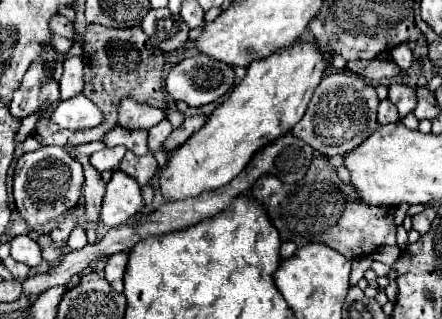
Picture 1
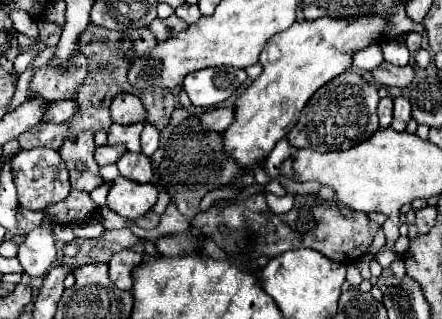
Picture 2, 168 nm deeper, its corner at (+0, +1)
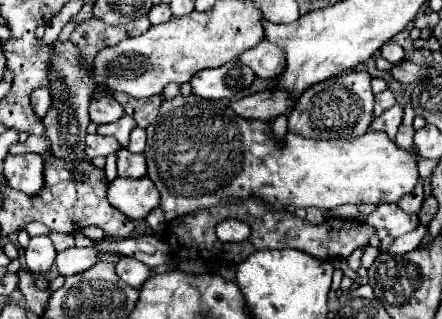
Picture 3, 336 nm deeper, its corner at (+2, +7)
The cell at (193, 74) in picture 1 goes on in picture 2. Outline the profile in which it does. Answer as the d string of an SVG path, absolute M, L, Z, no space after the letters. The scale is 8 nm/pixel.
M206 67L206 69L200 69L200 71L194 71L194 73L186 75L184 81L182 81L182 89L188 93L192 105L196 105L196 107L214 107L214 105L220 105L222 101L226 101L244 81L246 81L244 69Z

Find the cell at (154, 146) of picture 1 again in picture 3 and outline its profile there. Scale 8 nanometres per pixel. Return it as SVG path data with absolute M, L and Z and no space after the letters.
M140 127L132 129L132 133L130 133L130 143L128 143L126 149L128 149L130 153L142 153L142 151L144 151L144 145L146 145L146 131L140 129Z

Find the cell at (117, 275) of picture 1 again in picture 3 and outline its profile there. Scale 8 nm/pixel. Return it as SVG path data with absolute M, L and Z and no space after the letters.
M120 257L120 261L116 263L116 273L118 273L118 277L122 281L126 281L128 285L132 285L136 289L142 287L144 281L152 275L150 267L140 263L140 261L136 261L134 257Z

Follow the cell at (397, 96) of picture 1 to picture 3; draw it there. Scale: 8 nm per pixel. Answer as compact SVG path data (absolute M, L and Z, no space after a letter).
M394 105L388 111L384 111L378 119L374 119L370 129L372 131L384 131L390 139L394 139L396 133L398 133L398 125L400 123L402 123L402 107Z

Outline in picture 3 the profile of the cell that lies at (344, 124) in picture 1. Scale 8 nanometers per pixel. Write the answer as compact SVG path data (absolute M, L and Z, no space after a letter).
M354 71L308 87L288 115L288 131L312 139L346 139L360 137L368 131L374 115L374 93L370 89L370 73Z

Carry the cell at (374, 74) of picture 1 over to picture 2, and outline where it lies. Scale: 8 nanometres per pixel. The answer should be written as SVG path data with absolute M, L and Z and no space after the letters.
M382 63L380 67L372 69L370 71L374 81L384 85L384 87L406 87L412 79L414 79L414 69L412 65L406 65L406 67L398 67L398 65L392 65L392 63Z

